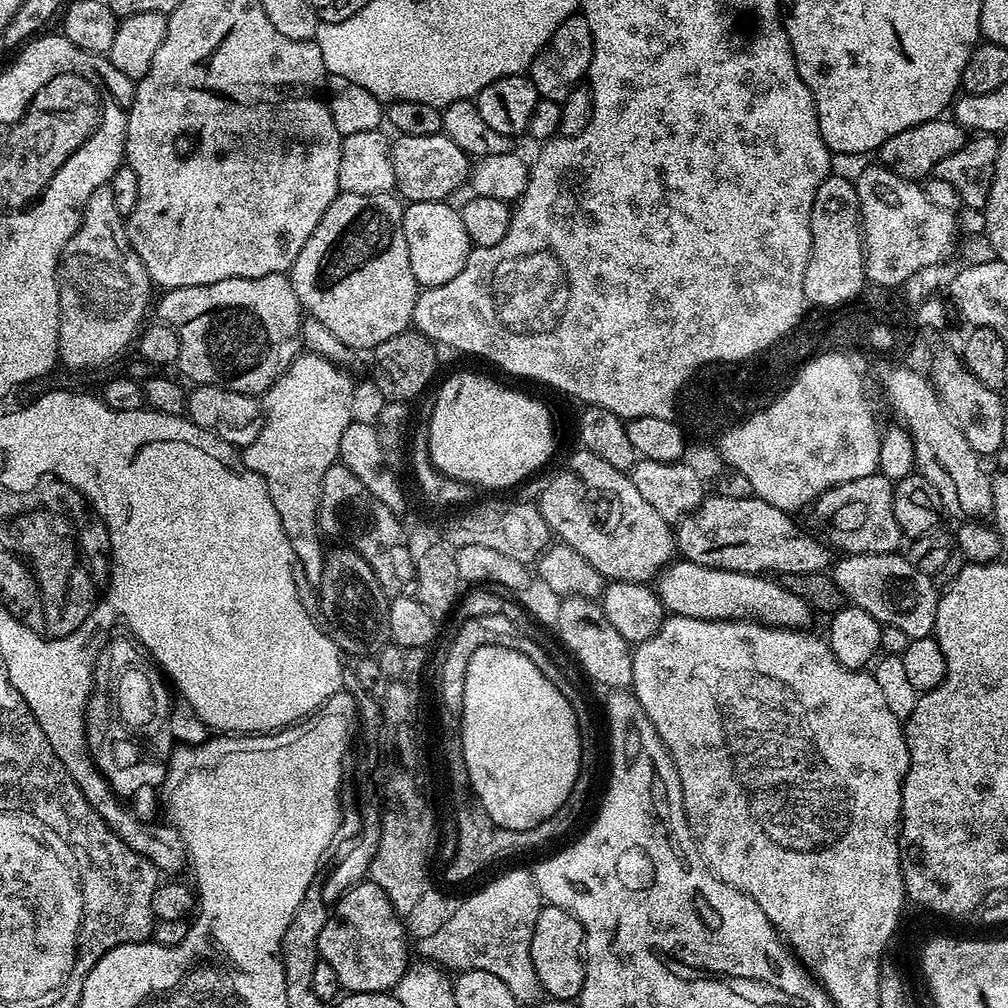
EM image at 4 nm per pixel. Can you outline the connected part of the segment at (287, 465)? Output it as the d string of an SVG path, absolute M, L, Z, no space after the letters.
M309 352L297 356L263 393L261 431L242 452L244 464L266 482L303 579L305 576L312 586L321 582L326 555L319 529L322 482L326 470L337 463L342 433L353 421L355 389L355 383L352 384L351 378L333 361Z

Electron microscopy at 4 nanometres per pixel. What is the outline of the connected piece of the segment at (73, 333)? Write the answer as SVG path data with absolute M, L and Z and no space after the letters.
M111 183L98 186L98 190L94 190L94 194L90 194L90 198L86 202L86 206L82 210L80 217L80 229L73 234L70 242L63 248L63 253L60 256L60 263L57 264L57 280L59 282L59 361L74 370L88 370L96 366L106 363L108 360L116 357L120 352L124 351L132 341L139 335L141 320L148 308L150 308L150 290L153 289L152 280L149 278L145 264L138 254L134 251L132 243L129 242L128 229L125 217L118 214L118 206L114 202L114 190Z

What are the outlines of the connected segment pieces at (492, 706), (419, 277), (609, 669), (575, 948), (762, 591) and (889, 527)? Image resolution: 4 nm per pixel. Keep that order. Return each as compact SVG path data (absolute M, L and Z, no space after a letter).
M482 646L481 649L474 650L474 658L470 658L470 666L466 666L464 707L458 737L463 744L465 768L469 774L469 782L472 784L475 799L486 810L486 814L491 818L492 823L500 828L525 832L534 826L538 826L538 822L550 818L550 814L554 814L554 810L558 810L558 806L562 806L562 802L566 802L566 798L578 778L582 767L580 726L572 709L571 699L567 695L564 697L564 692L560 687L561 685L551 676L542 674L542 670L538 670L538 666L534 666L534 662L530 662L530 658L526 658L526 654L522 654L518 650L510 650L506 646Z
M431 200L409 203L405 207L402 230L406 234L406 250L410 250L410 270L414 270L414 278L421 289L437 288L450 282L450 278L455 278L458 270L466 266L468 253L474 247L459 211L450 205L443 200Z
M570 596L560 601L558 622L555 631L560 631L560 640L572 651L580 668L592 680L605 684L608 690L624 690L632 683L632 653L628 640L610 626L604 617L604 609L595 599L587 596Z
M553 904L541 907L538 922L534 922L534 938L530 938L530 958L534 962L534 974L540 988L548 991L551 999L572 1002L579 997L584 985L584 931L570 913Z
M680 558L660 573L658 595L673 616L695 620L749 620L793 630L807 629L808 619L814 616L808 601L790 594L783 583L776 581L775 584L772 580L775 579L764 574L752 576L749 572L707 568Z
M879 472L865 478L848 480L831 488L812 506L815 518L826 528L827 543L847 555L858 553L895 553L899 551L904 535L895 521L893 508L894 482Z

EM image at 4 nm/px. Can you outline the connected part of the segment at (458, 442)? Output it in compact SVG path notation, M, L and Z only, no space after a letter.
M456 372L441 386L432 417L427 417L426 423L429 426L429 458L433 467L452 480L476 488L512 488L522 483L531 472L538 471L556 448L552 416L542 401L476 372Z

